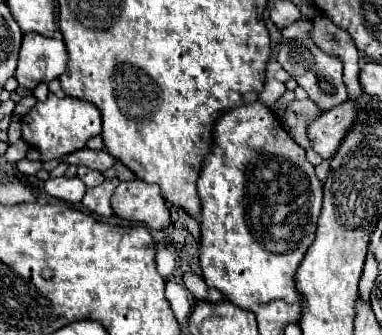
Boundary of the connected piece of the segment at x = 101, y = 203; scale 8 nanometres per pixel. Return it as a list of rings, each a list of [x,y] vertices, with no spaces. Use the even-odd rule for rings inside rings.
[[[108,178],[108,180],[104,180],[100,186],[88,188],[82,204],[84,204],[90,212],[94,212],[94,214],[98,214],[98,216],[102,216],[102,218],[110,218],[110,216],[112,216],[110,198],[112,198],[112,192],[116,190],[118,184],[120,184],[120,180]]]

